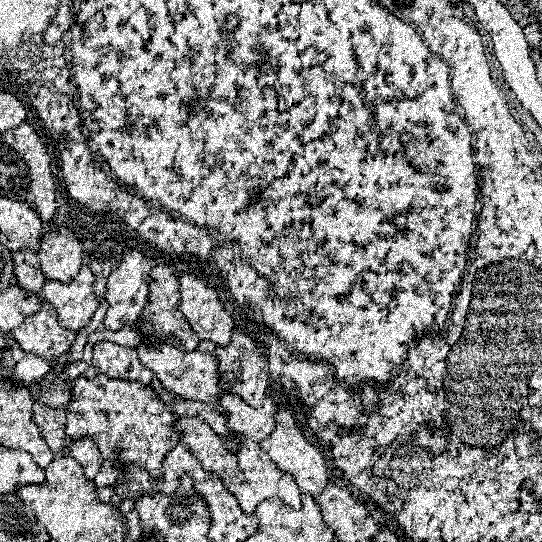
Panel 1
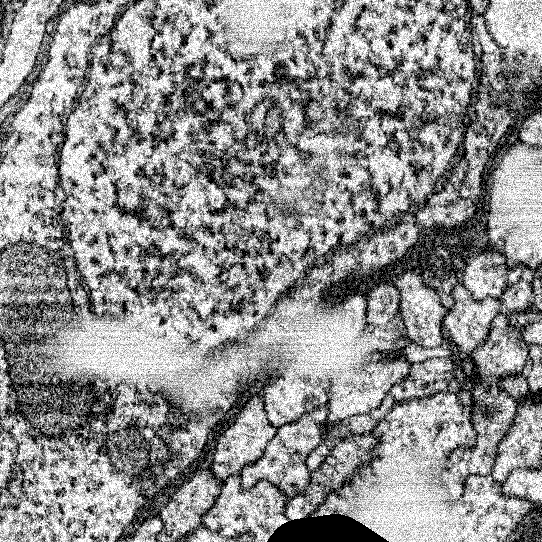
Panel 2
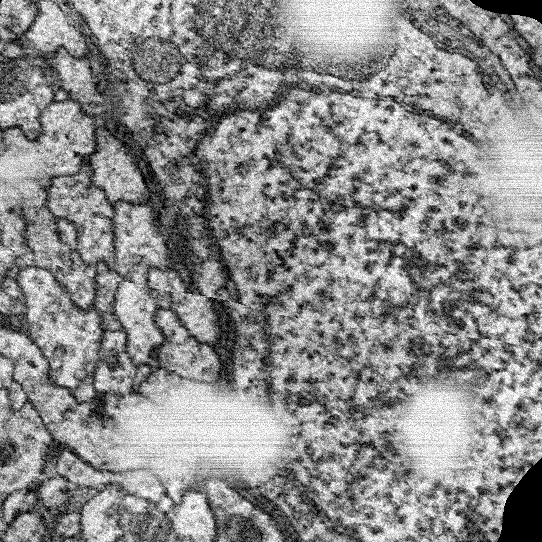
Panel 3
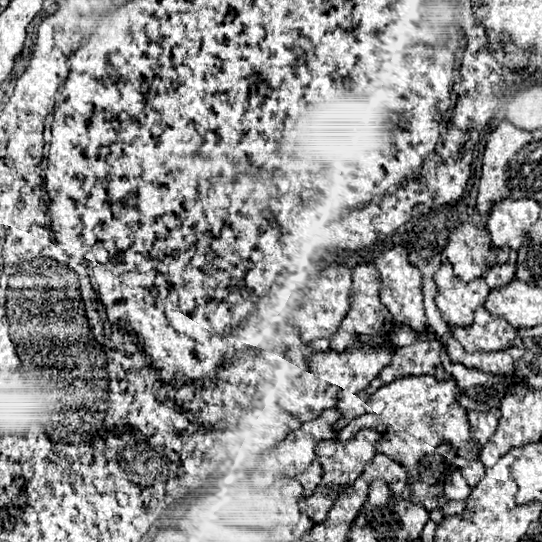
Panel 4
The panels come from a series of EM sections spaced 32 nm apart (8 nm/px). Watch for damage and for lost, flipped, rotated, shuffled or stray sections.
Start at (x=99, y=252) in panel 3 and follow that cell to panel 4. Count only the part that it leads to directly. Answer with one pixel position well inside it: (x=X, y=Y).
(x=296, y=458)

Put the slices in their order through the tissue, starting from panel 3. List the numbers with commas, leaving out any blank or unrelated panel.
3, 2, 1, 4

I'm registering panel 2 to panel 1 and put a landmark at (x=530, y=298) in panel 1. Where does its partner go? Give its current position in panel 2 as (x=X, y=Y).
(x=8, y=282)

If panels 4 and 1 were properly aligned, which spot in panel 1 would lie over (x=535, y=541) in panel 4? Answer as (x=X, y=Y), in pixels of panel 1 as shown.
(x=29, y=528)

